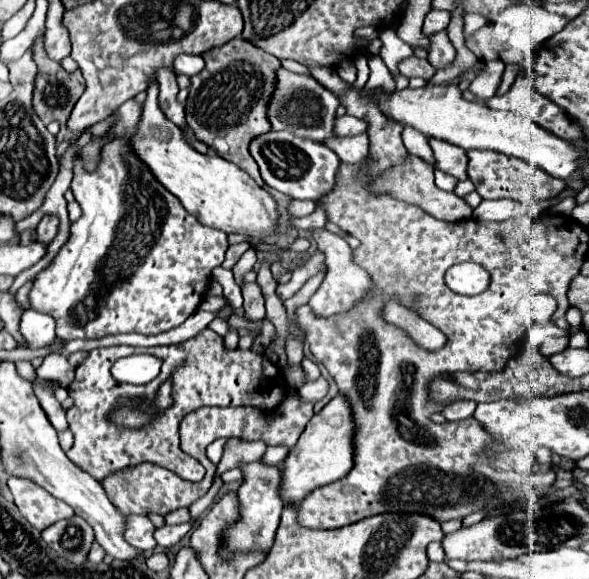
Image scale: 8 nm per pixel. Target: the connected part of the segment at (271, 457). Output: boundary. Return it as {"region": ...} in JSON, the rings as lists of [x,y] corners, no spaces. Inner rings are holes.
{"region":[[[269,446],[263,458],[265,458],[267,464],[271,462],[271,464],[279,466],[279,464],[287,458],[287,454],[289,454],[289,448],[287,448],[287,446]]]}

